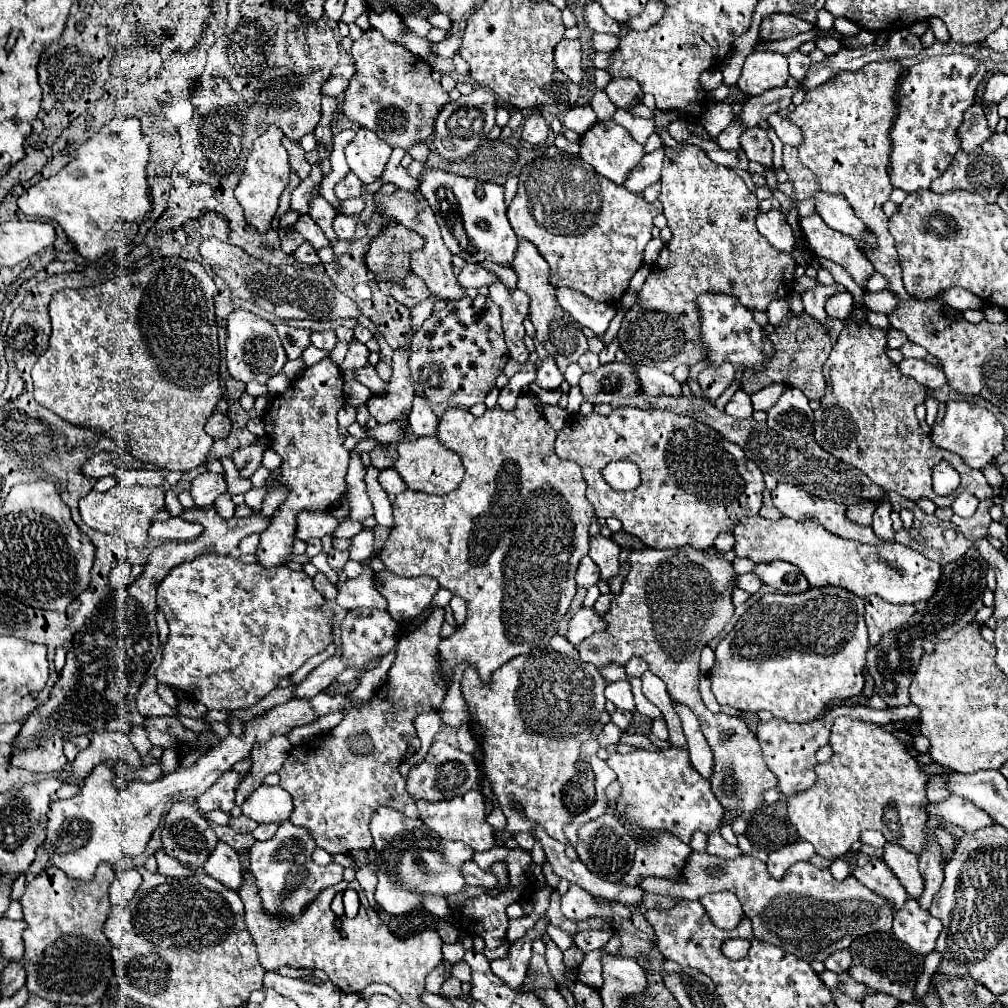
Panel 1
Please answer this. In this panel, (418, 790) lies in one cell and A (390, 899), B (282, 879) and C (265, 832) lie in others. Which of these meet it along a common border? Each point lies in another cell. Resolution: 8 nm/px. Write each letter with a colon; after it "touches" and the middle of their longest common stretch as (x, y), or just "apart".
A: apart
B: apart
C: apart

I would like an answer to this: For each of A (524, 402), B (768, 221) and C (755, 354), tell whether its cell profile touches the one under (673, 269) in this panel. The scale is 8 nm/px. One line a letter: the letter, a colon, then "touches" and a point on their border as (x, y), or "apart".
A: apart
B: touches (766, 238)
C: touches (699, 312)

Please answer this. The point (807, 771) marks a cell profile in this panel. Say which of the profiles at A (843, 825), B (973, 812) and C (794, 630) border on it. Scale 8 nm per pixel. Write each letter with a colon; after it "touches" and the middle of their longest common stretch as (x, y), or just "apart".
A: touches (851, 717)
B: apart
C: touches (804, 721)

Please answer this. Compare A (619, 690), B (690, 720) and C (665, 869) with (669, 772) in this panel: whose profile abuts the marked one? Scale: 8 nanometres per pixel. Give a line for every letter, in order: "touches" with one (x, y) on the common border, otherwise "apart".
A: apart
B: touches (694, 767)
C: touches (670, 834)

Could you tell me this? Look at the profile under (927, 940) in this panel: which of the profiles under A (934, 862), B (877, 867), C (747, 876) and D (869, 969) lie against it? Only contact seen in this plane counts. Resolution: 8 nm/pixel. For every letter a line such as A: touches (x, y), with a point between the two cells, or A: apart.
A: touches (920, 905)
B: touches (902, 906)
C: touches (892, 921)
D: touches (906, 944)

